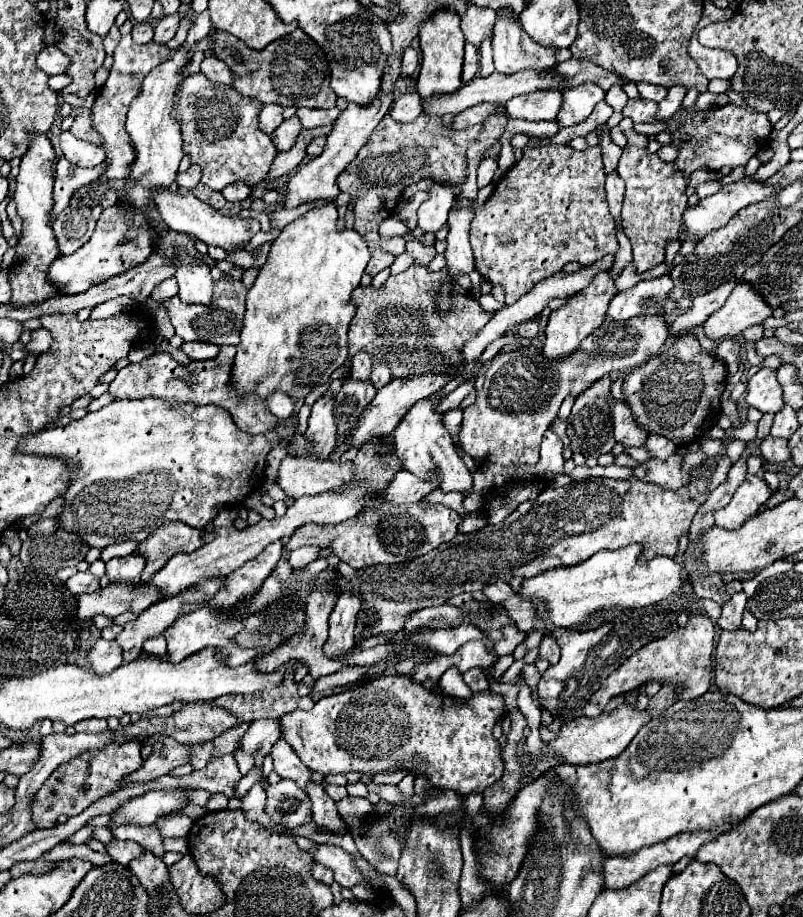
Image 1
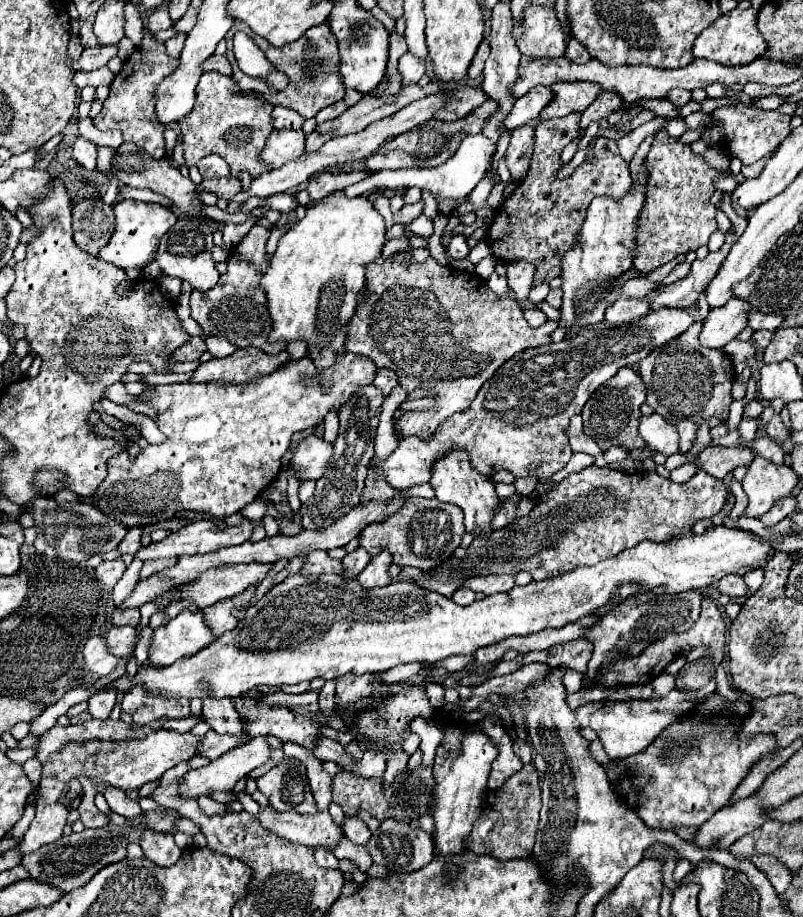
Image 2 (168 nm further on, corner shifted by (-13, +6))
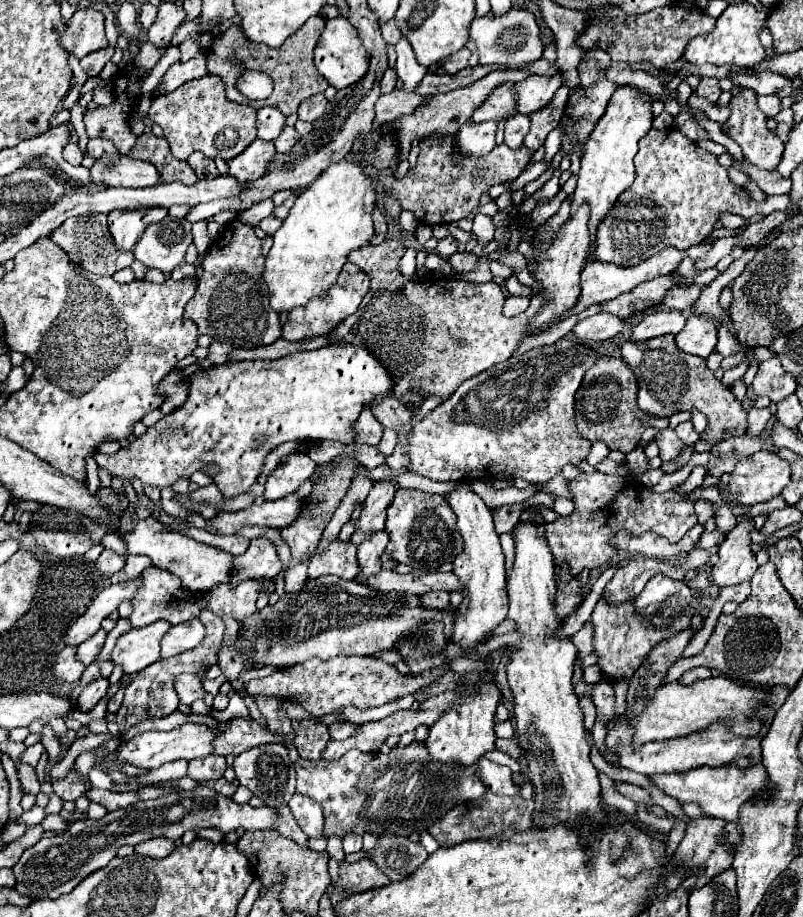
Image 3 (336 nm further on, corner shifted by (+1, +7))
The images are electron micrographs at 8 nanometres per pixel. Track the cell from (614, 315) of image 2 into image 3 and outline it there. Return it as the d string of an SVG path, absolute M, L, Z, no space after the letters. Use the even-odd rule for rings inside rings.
M599 312L595 316L589 316L585 320L581 320L571 332L573 336L577 336L579 340L585 342L603 342L613 338L615 334L619 334L623 330L623 320L617 316L611 316L607 312Z

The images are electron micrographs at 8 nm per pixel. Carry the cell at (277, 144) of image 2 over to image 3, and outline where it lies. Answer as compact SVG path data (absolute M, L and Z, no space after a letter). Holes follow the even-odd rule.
M253 140L253 144L249 144L249 148L245 148L245 152L227 160L227 166L229 166L227 176L235 178L237 182L257 180L259 176L265 174L267 162L271 162L273 152L275 152L273 142Z

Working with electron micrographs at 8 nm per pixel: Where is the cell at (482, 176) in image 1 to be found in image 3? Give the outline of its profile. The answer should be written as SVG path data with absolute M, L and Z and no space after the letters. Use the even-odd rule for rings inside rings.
M515 114L515 116L507 118L507 122L505 122L505 144L511 148L517 148L523 142L527 132L529 132L529 116Z

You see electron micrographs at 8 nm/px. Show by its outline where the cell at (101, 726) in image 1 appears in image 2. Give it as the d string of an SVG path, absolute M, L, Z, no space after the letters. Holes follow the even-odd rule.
M103 691L103 693L95 693L89 699L89 713L93 719L109 719L111 709L115 705L115 691Z

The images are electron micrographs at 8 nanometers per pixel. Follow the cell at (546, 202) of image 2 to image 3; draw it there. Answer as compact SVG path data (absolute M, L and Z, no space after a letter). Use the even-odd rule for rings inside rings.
M563 80L557 96L553 96L553 100L545 108L541 108L541 112L533 112L533 116L529 116L531 118L531 130L523 142L527 148L537 150L539 146L545 144L547 132L557 128L561 112L565 112L567 96L569 96L569 84L567 84L567 80Z

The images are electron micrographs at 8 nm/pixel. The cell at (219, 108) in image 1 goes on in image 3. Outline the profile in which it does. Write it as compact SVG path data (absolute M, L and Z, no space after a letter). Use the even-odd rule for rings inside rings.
M213 74L185 82L171 94L157 96L151 104L149 118L163 128L163 136L177 160L187 160L195 150L203 152L207 158L229 160L241 154L257 138L255 110L227 100L221 78Z

